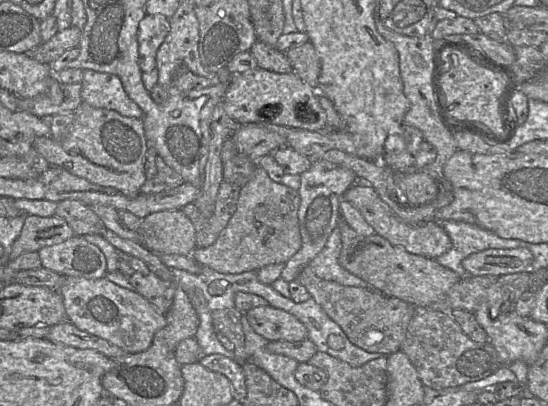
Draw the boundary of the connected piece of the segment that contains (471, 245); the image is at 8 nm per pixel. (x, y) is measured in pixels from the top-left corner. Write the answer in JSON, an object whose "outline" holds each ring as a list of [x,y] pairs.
{"outline":[[[449,220],[440,222],[451,239],[451,248],[435,260],[455,271],[461,278],[466,275],[462,261],[486,249],[512,249],[530,244],[518,239],[505,239],[477,225]]]}

